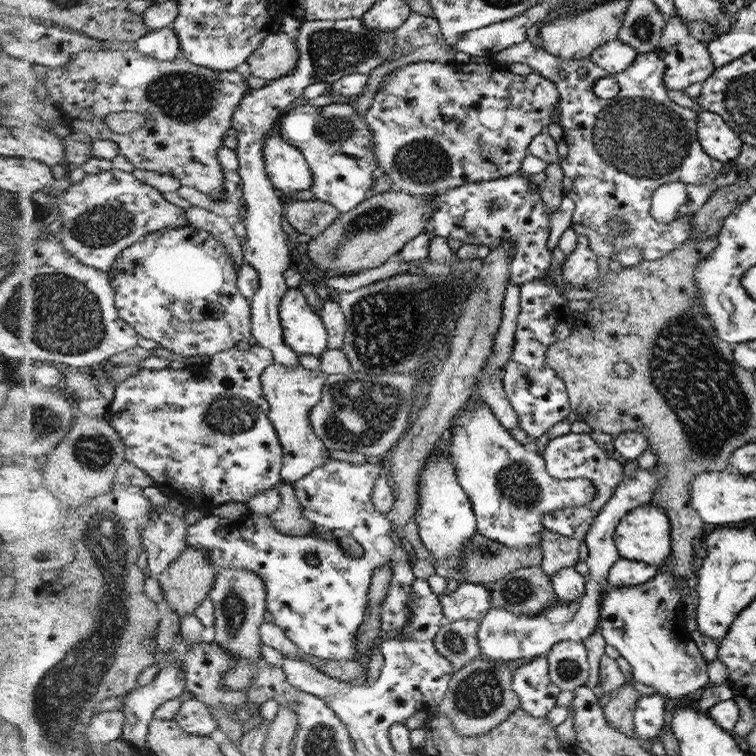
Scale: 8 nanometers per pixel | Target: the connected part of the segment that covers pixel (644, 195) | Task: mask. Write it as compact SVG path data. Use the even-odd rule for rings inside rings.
M525 40L520 44L513 44L500 52L493 53L491 56L491 61L495 64L499 64L503 67L507 67L513 62L522 62L522 64L528 64L532 67L533 73L538 75L545 75L546 78L551 79L557 85L557 89L561 93L561 100L559 102L560 108L560 127L562 127L562 144L566 145L568 148L568 154L566 154L566 158L561 158L559 160L559 165L561 166L563 174L563 196L566 196L572 199L575 202L575 209L572 215L573 223L582 224L582 226L588 226L588 228L592 228L592 230L596 230L596 232L600 234L609 234L614 236L614 253L618 255L620 251L624 248L628 247L636 247L638 251L640 251L640 255L642 255L642 262L644 261L660 261L664 257L668 257L670 253L672 253L675 249L678 248L679 245L684 244L684 242L691 236L691 232L693 226L691 225L693 214L692 215L682 215L676 218L676 220L672 220L672 222L661 223L658 222L651 214L651 199L656 188L663 186L664 184L669 184L672 182L682 182L688 185L702 185L702 184L710 184L722 174L724 164L720 163L717 159L710 158L709 154L704 150L704 148L700 144L700 140L697 136L697 116L698 113L696 111L692 111L690 107L684 107L680 103L676 103L669 97L669 91L665 87L664 82L664 73L666 70L666 63L662 60L656 50L647 53L637 53L637 57L634 59L634 62L618 74L612 74L611 76L614 80L617 80L619 84L620 91L613 99L602 99L596 97L594 93L594 83L602 78L605 73L603 68L600 68L594 61L589 58L583 58L582 60L563 60L556 54L550 54L546 52L543 48L536 49L533 47L533 44ZM580 68L586 68L586 74L581 76L578 73ZM612 221L620 221L621 223L626 223L629 226L629 230L625 230L625 232L621 232L621 230L612 230L609 225Z

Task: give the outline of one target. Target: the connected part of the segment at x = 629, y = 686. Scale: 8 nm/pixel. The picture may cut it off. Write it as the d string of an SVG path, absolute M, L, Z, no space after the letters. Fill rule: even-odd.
M633 680L626 681L625 685L611 695L611 699L606 705L604 711L606 719L622 731L624 735L634 737L633 710L636 706L636 701L640 698L638 691L633 685L636 682Z

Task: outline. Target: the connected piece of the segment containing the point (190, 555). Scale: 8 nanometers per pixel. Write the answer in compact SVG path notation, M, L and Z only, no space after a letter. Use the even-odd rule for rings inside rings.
M189 544L184 554L165 573L157 577L166 591L166 601L170 610L180 614L183 620L186 615L194 615L198 608L210 598L220 572L220 566L211 562L209 552L205 548Z

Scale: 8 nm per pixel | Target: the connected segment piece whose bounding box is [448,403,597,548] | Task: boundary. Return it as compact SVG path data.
M477 404L459 418L454 419L455 426L450 427L448 446L451 450L450 461L456 469L458 481L472 501L477 517L477 534L492 538L509 548L524 548L534 544L540 545L542 532L545 530L544 515L551 510L566 507L585 506L595 500L597 488L589 478L557 479L545 466L545 457L532 447L522 445L508 429L505 429L485 404Z

